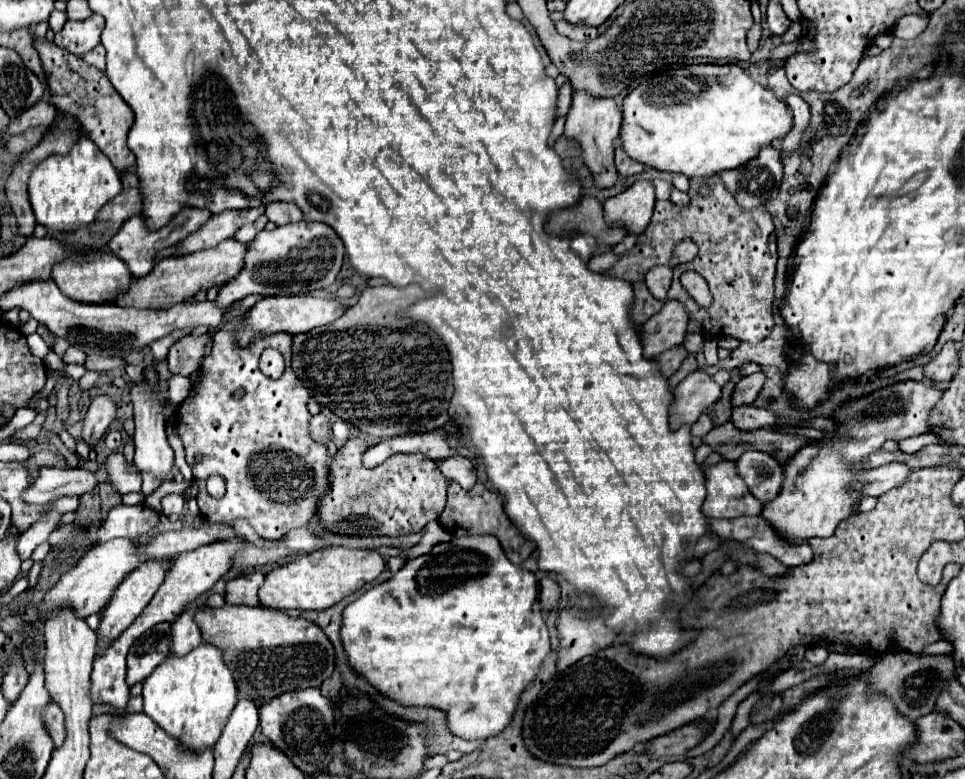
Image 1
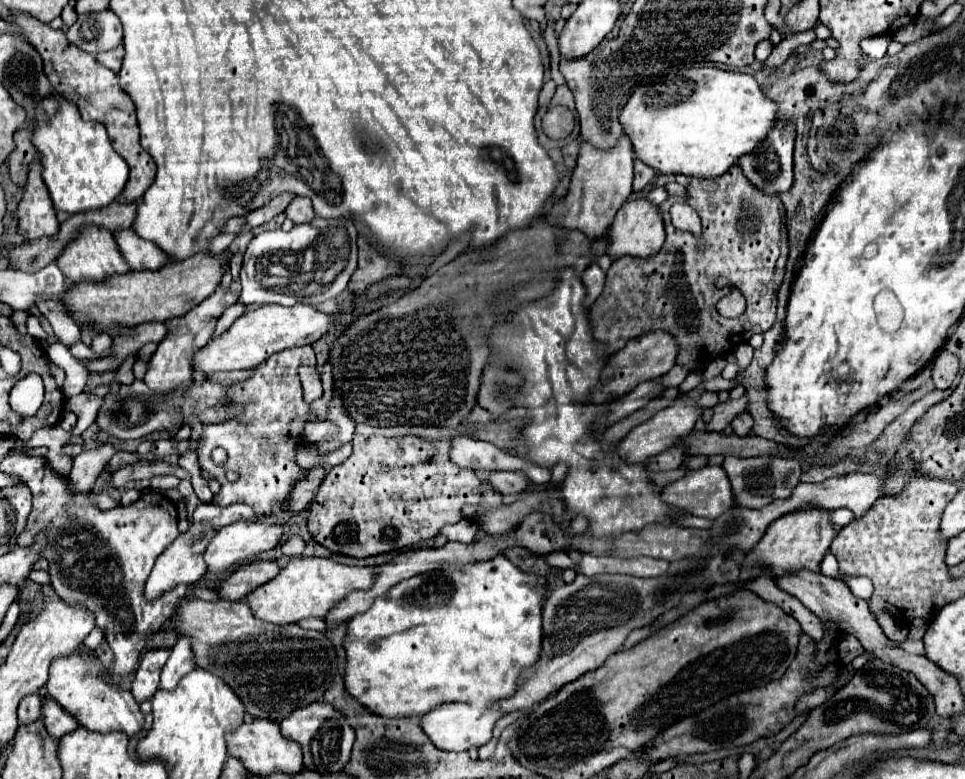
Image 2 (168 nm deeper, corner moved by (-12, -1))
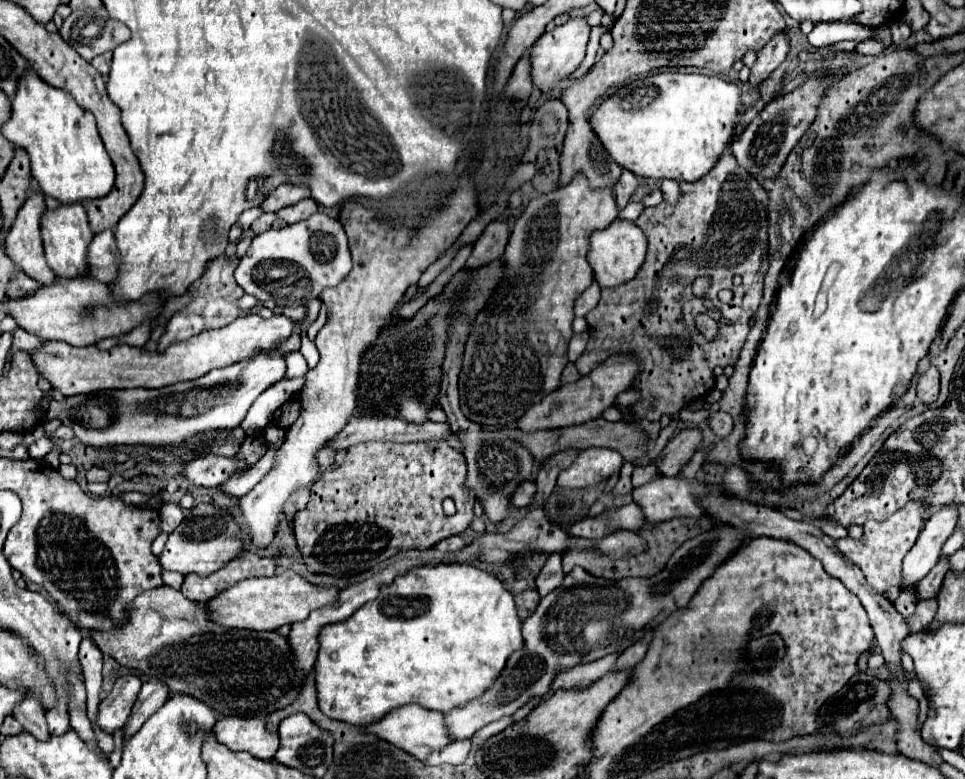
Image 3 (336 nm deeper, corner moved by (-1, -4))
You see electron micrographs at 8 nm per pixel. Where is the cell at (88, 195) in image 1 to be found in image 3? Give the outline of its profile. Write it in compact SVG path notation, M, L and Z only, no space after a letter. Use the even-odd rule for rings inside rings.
M27 71L25 79L21 79L21 87L17 87L17 95L11 101L11 119L3 127L3 135L11 143L27 151L31 159L31 175L37 179L43 195L57 199L61 205L81 203L85 199L99 199L113 189L115 169L97 133L95 117L89 111L83 111L67 91L49 87L33 71Z

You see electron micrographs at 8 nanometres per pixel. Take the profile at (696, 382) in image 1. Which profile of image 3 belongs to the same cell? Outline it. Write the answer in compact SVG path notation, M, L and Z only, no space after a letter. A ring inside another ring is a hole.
M591 447L581 451L579 457L573 461L573 465L559 473L557 485L571 489L599 485L601 481L617 473L621 465L623 457L619 455L619 451L607 447Z

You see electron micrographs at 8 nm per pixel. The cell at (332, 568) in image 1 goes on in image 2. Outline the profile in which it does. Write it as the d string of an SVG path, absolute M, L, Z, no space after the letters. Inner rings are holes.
M292 558L274 580L262 584L262 588L252 590L252 596L248 596L246 602L252 608L252 614L264 622L294 624L308 616L324 618L328 610L336 602L340 602L348 592L366 590L372 586L372 582L372 568L342 566L328 558Z

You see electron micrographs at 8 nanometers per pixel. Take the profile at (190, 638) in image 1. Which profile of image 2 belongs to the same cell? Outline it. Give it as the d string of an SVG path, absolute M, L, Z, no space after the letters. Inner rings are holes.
M182 636L182 638L178 638L176 646L172 648L172 654L170 654L168 662L164 664L162 676L160 676L160 688L162 690L176 688L176 684L180 682L180 678L184 678L188 672L194 670L190 642L192 640L188 636Z

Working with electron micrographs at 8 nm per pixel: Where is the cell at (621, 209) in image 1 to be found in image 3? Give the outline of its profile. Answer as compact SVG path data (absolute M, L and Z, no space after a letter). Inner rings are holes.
M615 219L609 227L605 227L601 231L593 231L589 241L591 243L589 243L587 259L593 267L597 283L601 287L615 287L615 283L621 283L625 279L633 279L633 275L639 271L639 267L645 261L647 237L643 235L643 231L633 221Z

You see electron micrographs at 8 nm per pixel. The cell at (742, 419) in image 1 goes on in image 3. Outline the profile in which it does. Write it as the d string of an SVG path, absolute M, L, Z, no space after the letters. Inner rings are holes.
M713 411L709 417L709 425L717 437L727 437L733 431L733 419L725 411Z

